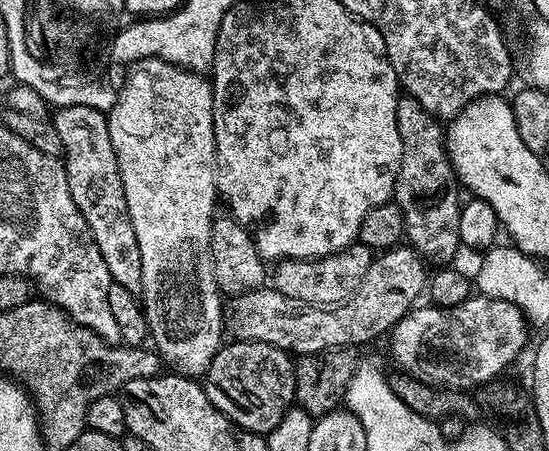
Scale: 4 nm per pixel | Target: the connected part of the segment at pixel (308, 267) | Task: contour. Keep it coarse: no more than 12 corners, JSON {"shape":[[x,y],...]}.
{"shape":[[356,244],[325,258],[288,258],[273,286],[320,308],[351,296],[373,251]]}

